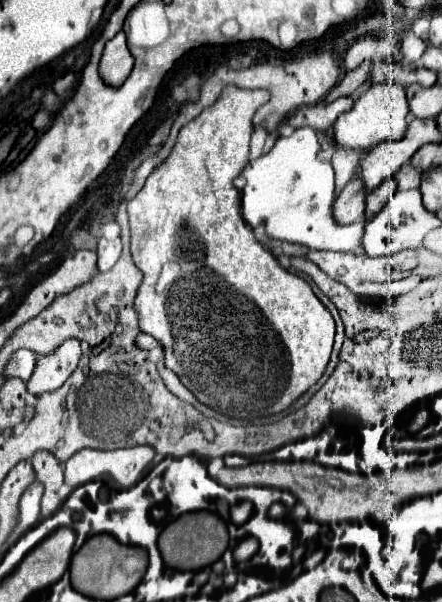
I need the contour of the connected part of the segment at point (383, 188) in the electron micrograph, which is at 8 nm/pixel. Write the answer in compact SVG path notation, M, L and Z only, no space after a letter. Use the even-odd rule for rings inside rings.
M395 177L385 179L379 187L375 187L373 191L369 191L367 195L367 211L365 215L375 215L379 211L379 207L385 205L385 199L389 199L389 195L397 189L397 181Z

